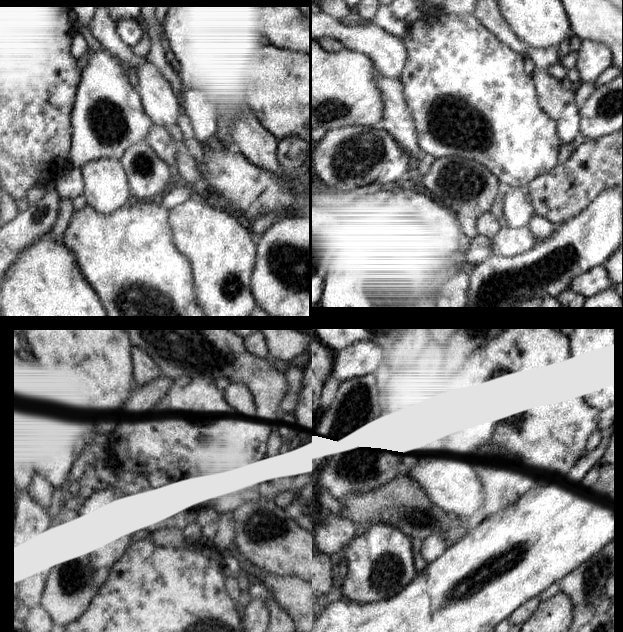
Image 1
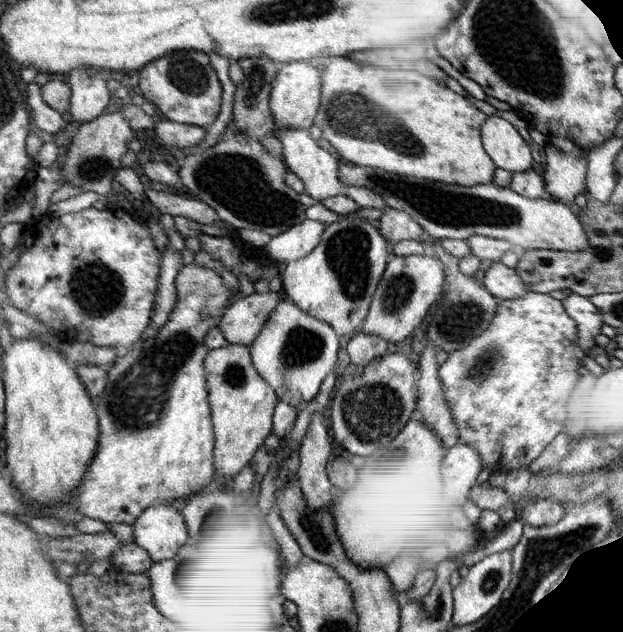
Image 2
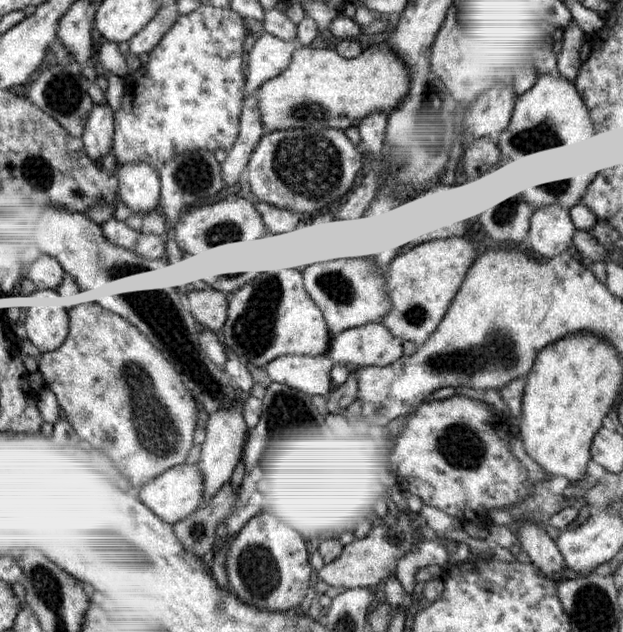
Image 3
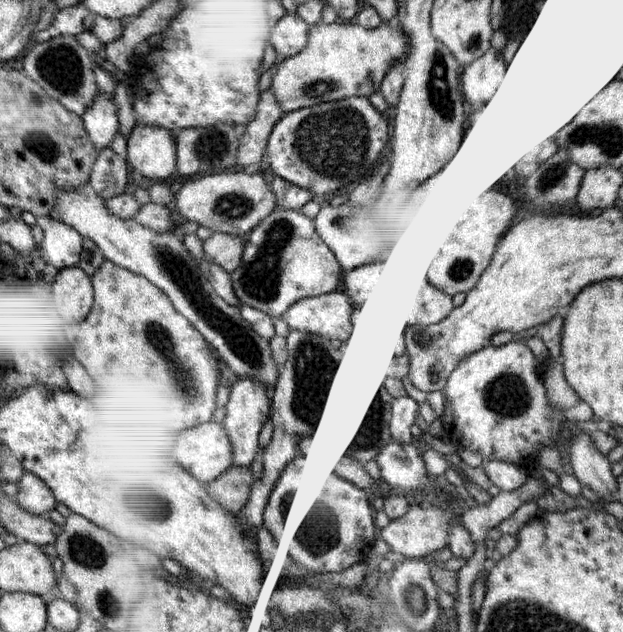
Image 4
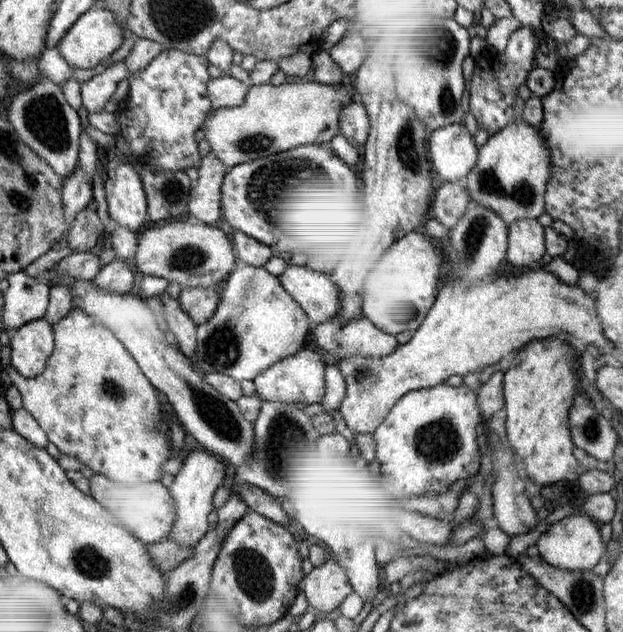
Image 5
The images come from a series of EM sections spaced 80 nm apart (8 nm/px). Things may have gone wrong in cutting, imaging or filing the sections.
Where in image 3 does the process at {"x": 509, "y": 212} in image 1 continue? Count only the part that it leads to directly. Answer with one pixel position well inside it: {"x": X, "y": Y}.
{"x": 141, "y": 189}

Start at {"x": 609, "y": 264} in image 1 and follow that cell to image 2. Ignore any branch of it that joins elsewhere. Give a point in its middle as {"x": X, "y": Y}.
{"x": 565, "y": 174}

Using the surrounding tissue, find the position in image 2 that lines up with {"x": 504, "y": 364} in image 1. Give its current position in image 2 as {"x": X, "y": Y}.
{"x": 424, "y": 160}

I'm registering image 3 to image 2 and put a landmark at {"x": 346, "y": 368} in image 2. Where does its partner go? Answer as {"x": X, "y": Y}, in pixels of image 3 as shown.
{"x": 303, "y": 213}

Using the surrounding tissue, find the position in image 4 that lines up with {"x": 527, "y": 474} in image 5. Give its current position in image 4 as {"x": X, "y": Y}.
{"x": 594, "y": 421}

